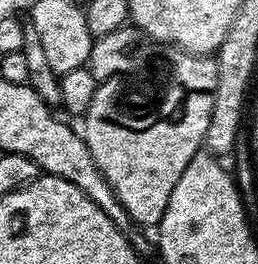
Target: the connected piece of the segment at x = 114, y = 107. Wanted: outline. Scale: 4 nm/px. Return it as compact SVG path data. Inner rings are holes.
M180 50L180 59L172 63L172 87L168 87L168 95L164 95L164 99L160 99L148 115L120 115L120 103L112 99L115 83L115 79L108 79L97 86L94 101L90 101L88 114L82 119L82 134L90 149L90 157L94 157L94 165L98 165L102 177L106 177L110 189L132 222L144 229L156 229L166 213L166 205L170 205L170 193L174 193L174 185L178 185L182 169L186 169L186 165L190 165L190 161L204 147L206 125L210 125L214 93L218 89L218 65L212 55L192 55Z

